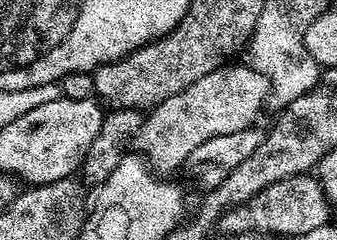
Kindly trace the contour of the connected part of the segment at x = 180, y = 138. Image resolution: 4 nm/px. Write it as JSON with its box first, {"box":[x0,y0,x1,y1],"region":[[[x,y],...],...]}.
{"box":[141,65,271,177],"region":[[[223,65],[208,73],[208,77],[200,77],[200,81],[192,81],[188,89],[176,93],[176,97],[168,97],[168,101],[159,103],[145,116],[142,122],[141,134],[154,135],[154,163],[152,167],[159,176],[166,177],[178,166],[185,164],[189,160],[192,149],[204,145],[212,137],[220,137],[224,133],[236,133],[249,127],[255,126],[259,121],[258,114],[262,111],[266,99],[271,98],[270,82],[264,73],[260,73],[249,65],[243,67],[230,67],[234,65]]]}

